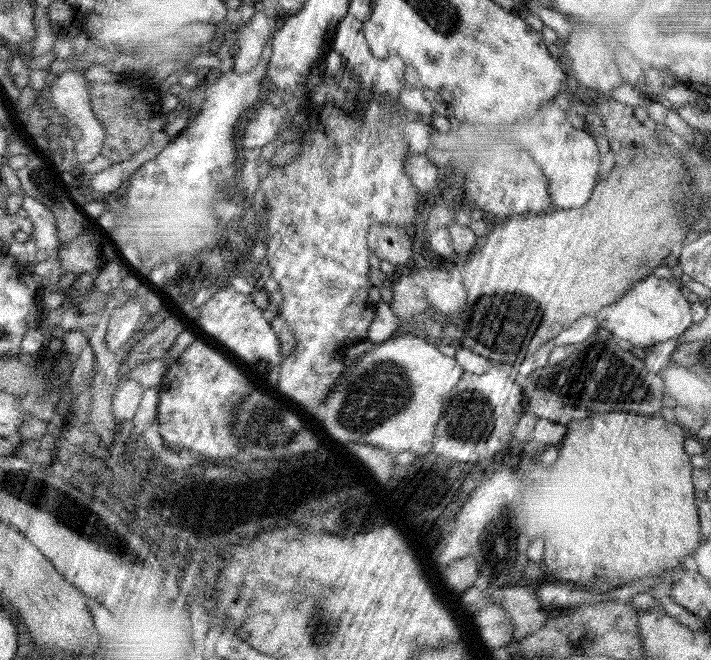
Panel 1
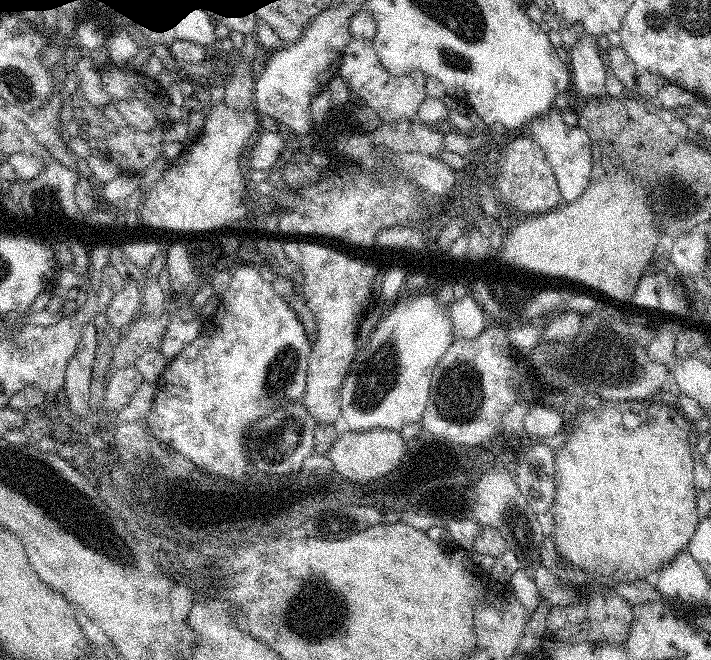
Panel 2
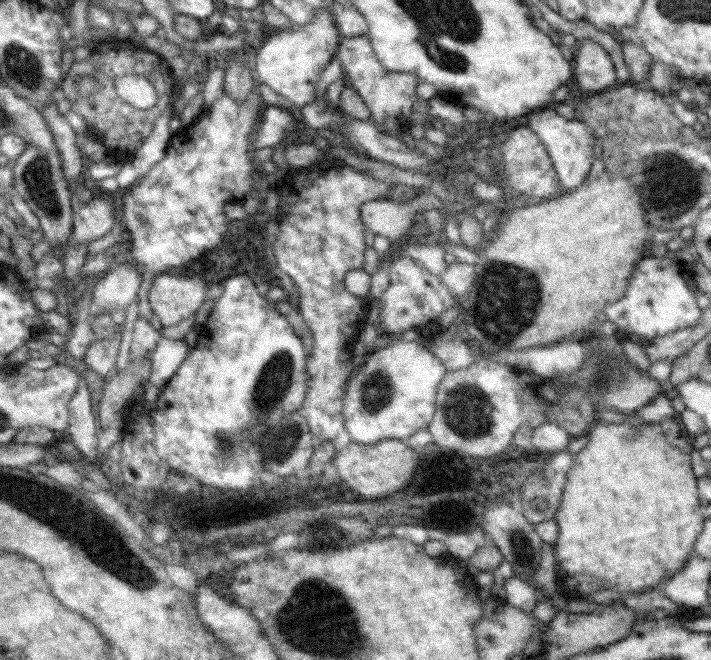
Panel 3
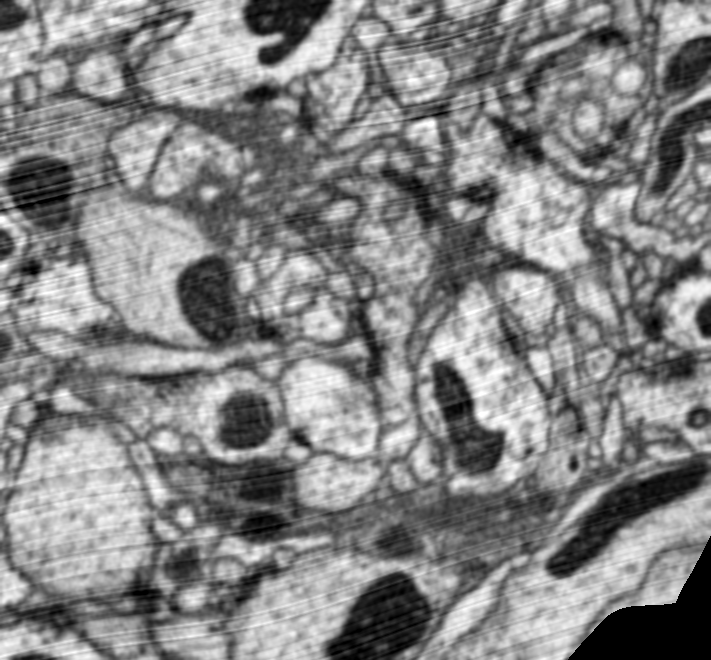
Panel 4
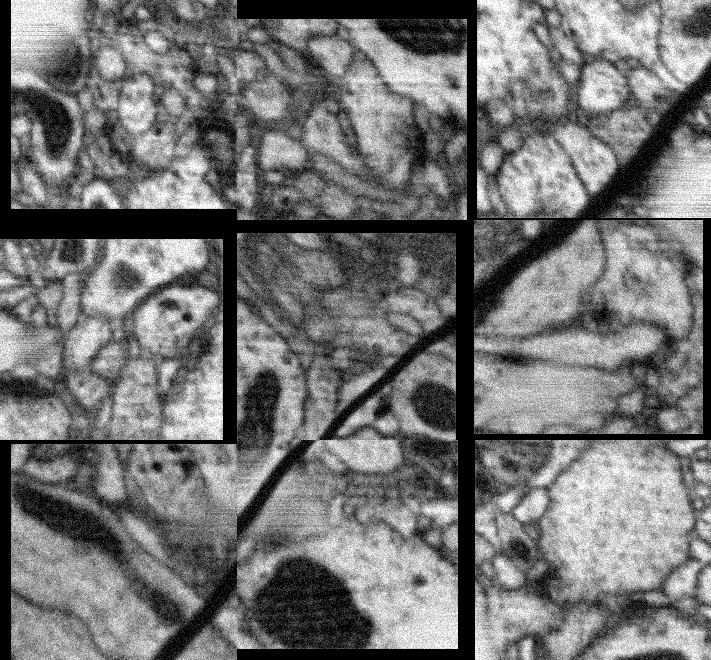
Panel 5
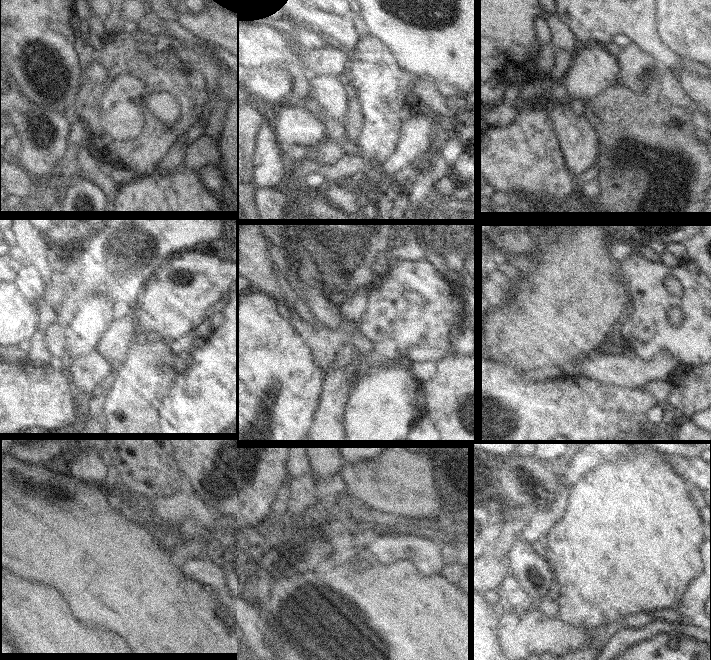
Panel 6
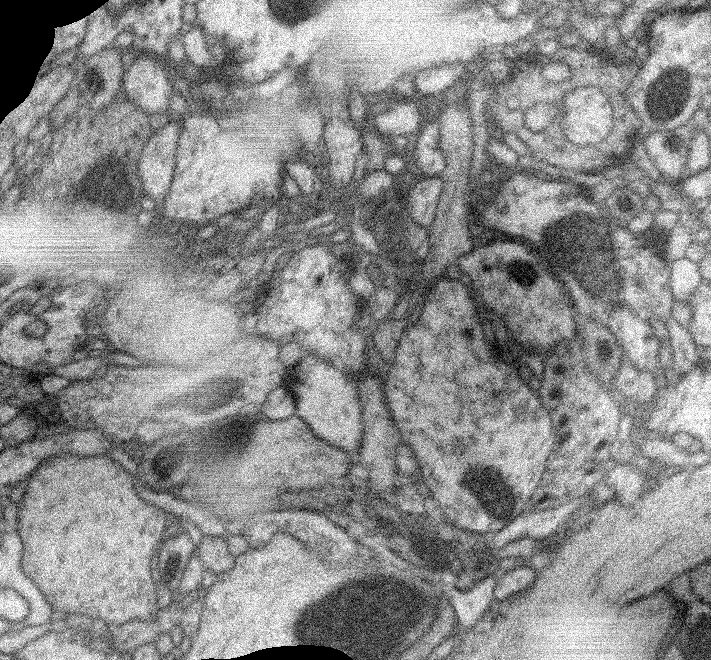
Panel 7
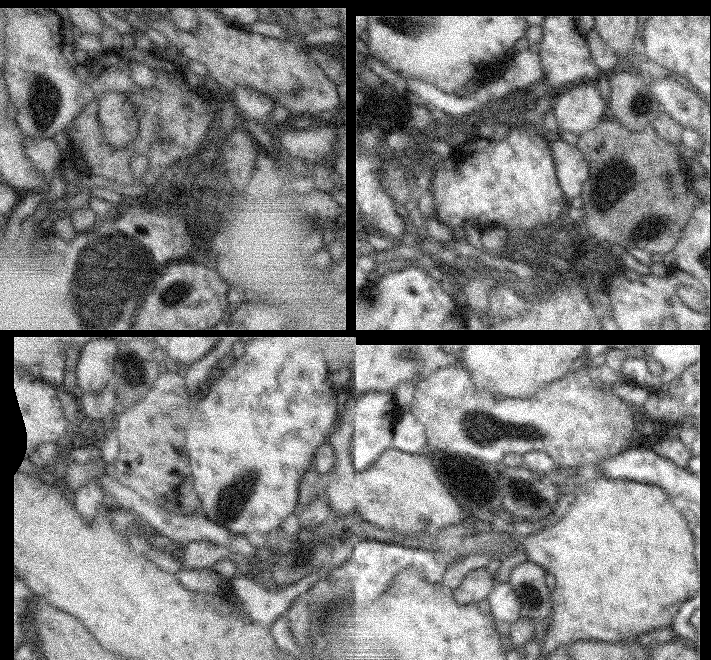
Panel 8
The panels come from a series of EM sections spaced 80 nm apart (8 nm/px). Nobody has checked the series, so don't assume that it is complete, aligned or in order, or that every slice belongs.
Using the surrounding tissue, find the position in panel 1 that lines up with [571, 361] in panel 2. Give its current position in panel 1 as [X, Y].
[571, 380]

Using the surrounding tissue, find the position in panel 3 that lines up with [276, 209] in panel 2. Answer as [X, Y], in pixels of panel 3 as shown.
[271, 189]

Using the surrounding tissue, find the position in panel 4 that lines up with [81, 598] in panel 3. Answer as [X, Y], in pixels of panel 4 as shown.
[620, 579]

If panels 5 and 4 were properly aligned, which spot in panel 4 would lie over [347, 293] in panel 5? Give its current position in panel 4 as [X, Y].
[357, 268]

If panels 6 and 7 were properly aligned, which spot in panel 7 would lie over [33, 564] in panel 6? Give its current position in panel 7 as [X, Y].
[655, 571]

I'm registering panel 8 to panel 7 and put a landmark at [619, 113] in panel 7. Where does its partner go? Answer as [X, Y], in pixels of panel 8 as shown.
[86, 115]

